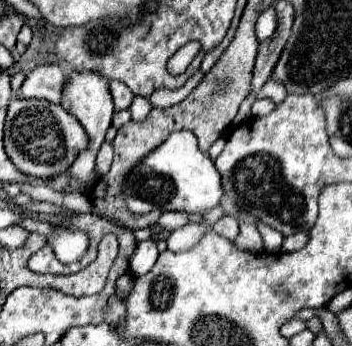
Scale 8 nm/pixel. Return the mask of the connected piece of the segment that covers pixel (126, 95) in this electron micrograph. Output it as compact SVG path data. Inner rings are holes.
M110 81L110 93L112 93L112 99L114 99L114 107L116 111L122 111L122 109L128 109L132 105L132 91L120 83L120 81Z

